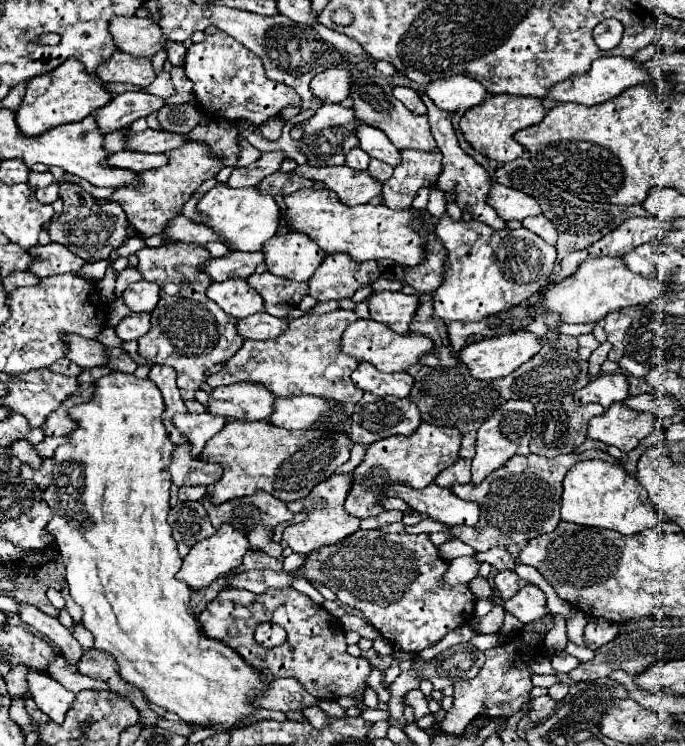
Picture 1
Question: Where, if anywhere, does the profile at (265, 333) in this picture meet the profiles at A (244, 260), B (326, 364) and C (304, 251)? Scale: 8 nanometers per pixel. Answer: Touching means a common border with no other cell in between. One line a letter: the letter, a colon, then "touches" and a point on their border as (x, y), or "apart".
A: apart
B: touches (270, 338)
C: apart

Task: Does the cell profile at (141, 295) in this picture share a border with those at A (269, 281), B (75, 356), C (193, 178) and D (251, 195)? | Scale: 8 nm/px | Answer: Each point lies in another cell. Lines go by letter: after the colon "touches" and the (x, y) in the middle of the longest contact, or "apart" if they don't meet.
A: apart
B: apart
C: apart
D: apart

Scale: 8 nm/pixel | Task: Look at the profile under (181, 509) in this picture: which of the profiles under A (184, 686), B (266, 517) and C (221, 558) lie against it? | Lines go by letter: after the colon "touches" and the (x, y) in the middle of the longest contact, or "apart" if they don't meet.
A: touches (170, 526)
B: touches (208, 516)
C: touches (203, 539)

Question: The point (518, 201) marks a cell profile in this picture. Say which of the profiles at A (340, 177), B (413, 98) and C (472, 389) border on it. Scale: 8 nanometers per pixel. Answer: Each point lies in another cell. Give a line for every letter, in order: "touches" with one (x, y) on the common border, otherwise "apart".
A: apart
B: apart
C: apart

